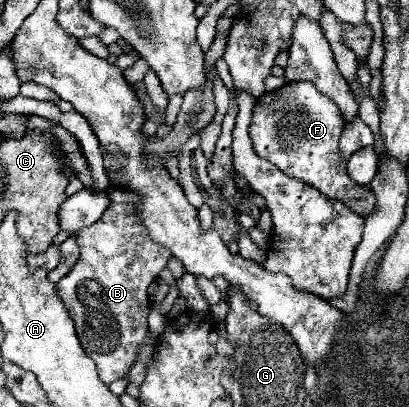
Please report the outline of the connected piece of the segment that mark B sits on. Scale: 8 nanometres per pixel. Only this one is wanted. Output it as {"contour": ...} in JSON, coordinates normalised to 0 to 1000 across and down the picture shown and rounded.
{"contour":[[[279,499],[218,558],[188,568],[193,641],[134,715],[183,789],[188,828],[208,867],[232,887],[252,941],[276,941],[315,916],[335,857],[359,828],[359,774],[369,759],[359,705],[389,681],[418,622],[369,592],[355,553],[315,499]]]}

